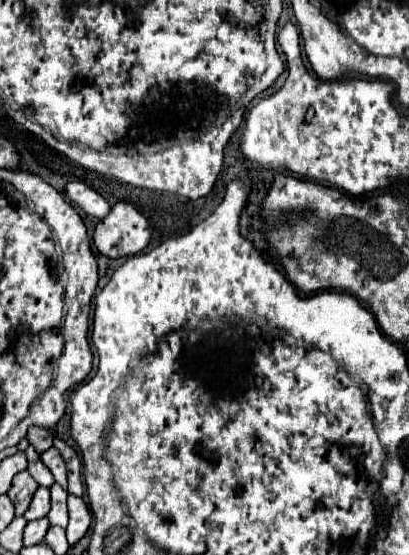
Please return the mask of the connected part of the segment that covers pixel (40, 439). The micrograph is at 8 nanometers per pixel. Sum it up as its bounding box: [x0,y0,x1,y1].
[28,426,54,452]

